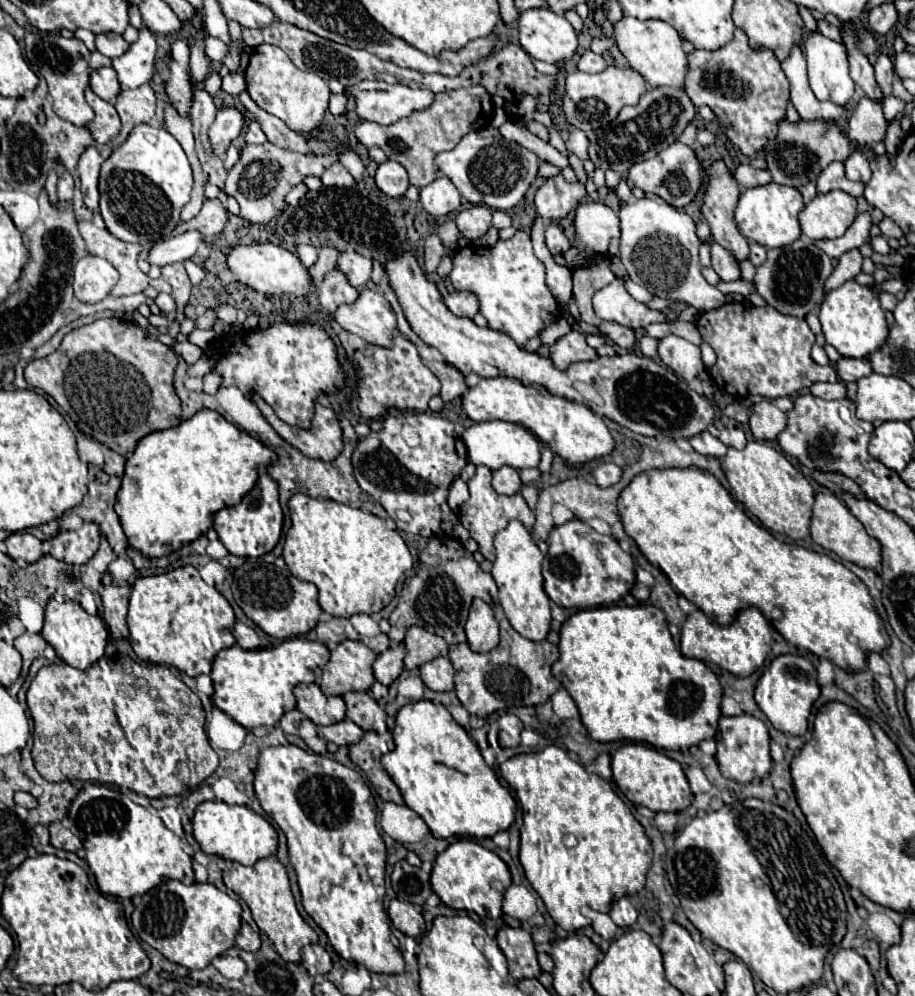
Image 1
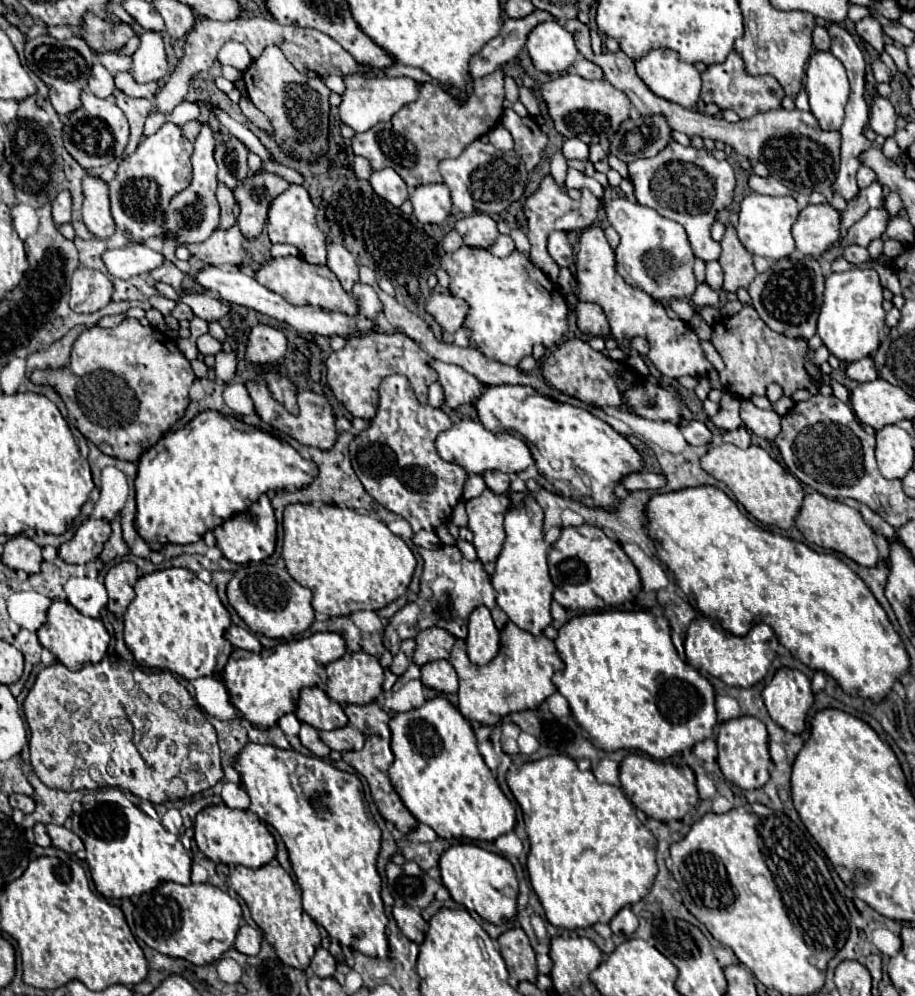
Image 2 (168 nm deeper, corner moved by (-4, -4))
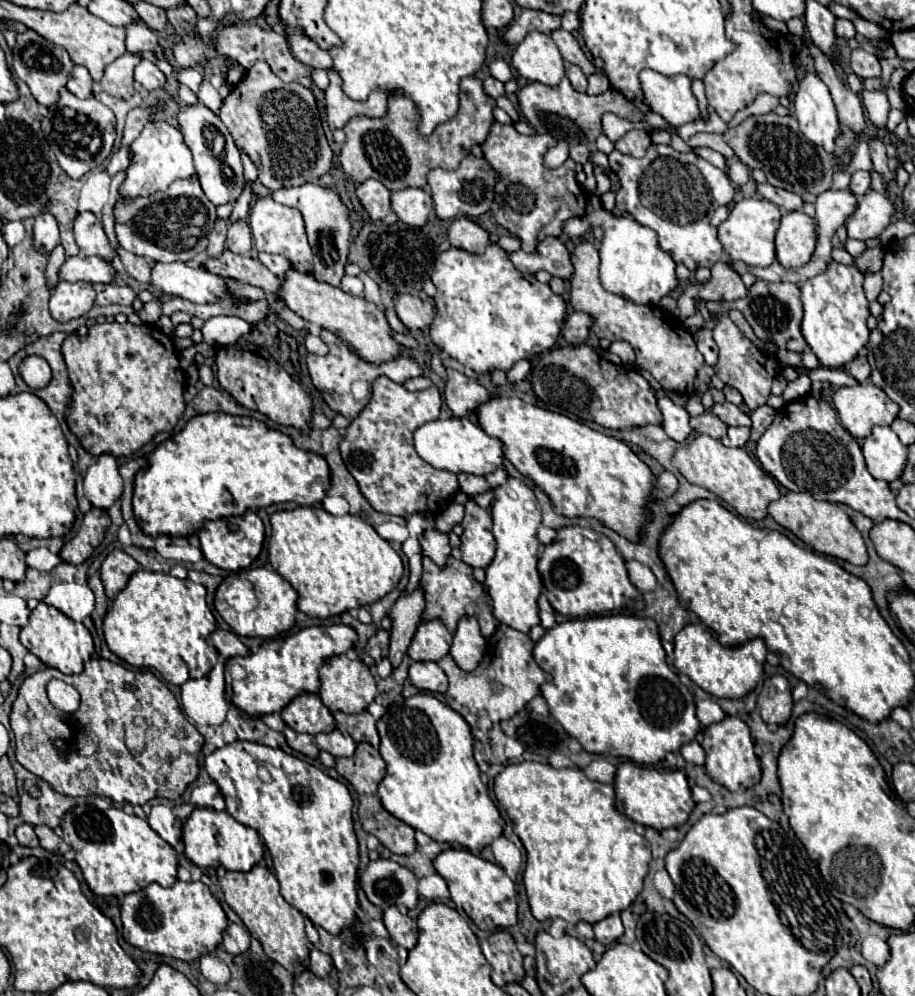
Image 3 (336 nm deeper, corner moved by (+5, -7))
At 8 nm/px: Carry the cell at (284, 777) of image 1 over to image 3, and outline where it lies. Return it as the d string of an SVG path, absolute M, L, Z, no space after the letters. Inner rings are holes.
M234 741L222 749L216 749L212 755L204 761L210 777L220 787L220 793L226 801L226 811L240 821L242 825L248 825L256 829L274 861L276 877L280 881L282 897L296 907L304 917L308 917L314 925L326 929L332 935L338 935L350 925L358 921L356 909L358 909L358 865L360 865L360 853L358 853L358 837L354 833L352 823L352 797L348 793L348 787L326 773L322 773L318 767L284 753L282 749L272 749L260 743L250 741ZM264 767L272 781L266 783L260 779L258 771Z

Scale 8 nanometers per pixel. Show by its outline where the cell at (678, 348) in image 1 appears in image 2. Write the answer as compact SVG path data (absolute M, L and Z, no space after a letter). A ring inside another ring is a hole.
M587 228L579 238L577 254L577 298L585 302L595 302L603 308L609 324L613 324L615 338L641 336L649 342L649 360L667 378L681 376L705 376L713 366L705 358L701 342L691 326L683 320L673 320L667 316L665 308L651 300L643 290L627 286L615 270L615 254L607 244L603 228Z

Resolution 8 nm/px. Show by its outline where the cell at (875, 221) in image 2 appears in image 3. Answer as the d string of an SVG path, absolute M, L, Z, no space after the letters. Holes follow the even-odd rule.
M870 189L860 199L856 213L846 221L848 237L860 241L880 237L880 233L890 225L892 213L894 205L890 203L890 199L884 193Z

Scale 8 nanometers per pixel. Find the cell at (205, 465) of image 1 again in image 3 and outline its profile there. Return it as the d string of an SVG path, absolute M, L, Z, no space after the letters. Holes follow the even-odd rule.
M226 413L192 417L178 435L160 443L146 461L146 467L142 467L134 479L132 507L138 527L150 537L186 537L190 531L198 531L204 521L242 515L248 509L258 511L260 507L268 507L272 503L294 501L298 505L312 505L324 499L330 483L330 471L322 457L294 447L288 435L268 429L258 419L234 417Z

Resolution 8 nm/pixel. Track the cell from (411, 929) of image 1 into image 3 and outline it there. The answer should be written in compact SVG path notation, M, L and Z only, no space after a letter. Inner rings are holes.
M390 905L384 911L382 919L384 919L384 925L386 925L394 945L400 945L400 947L406 947L406 949L412 949L416 945L416 941L418 941L416 921L410 919L408 915L402 915L396 905Z

